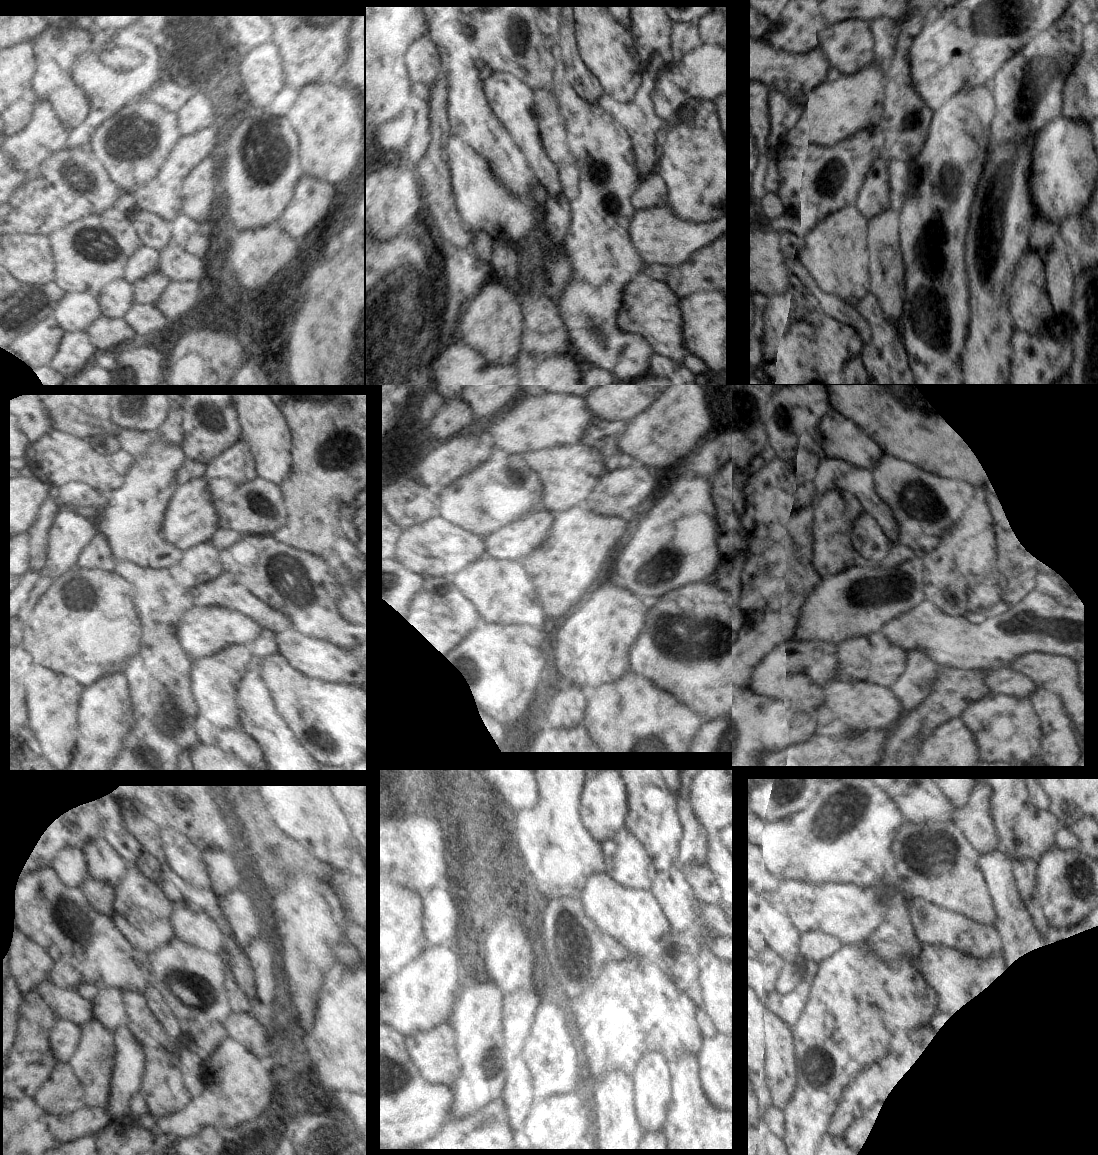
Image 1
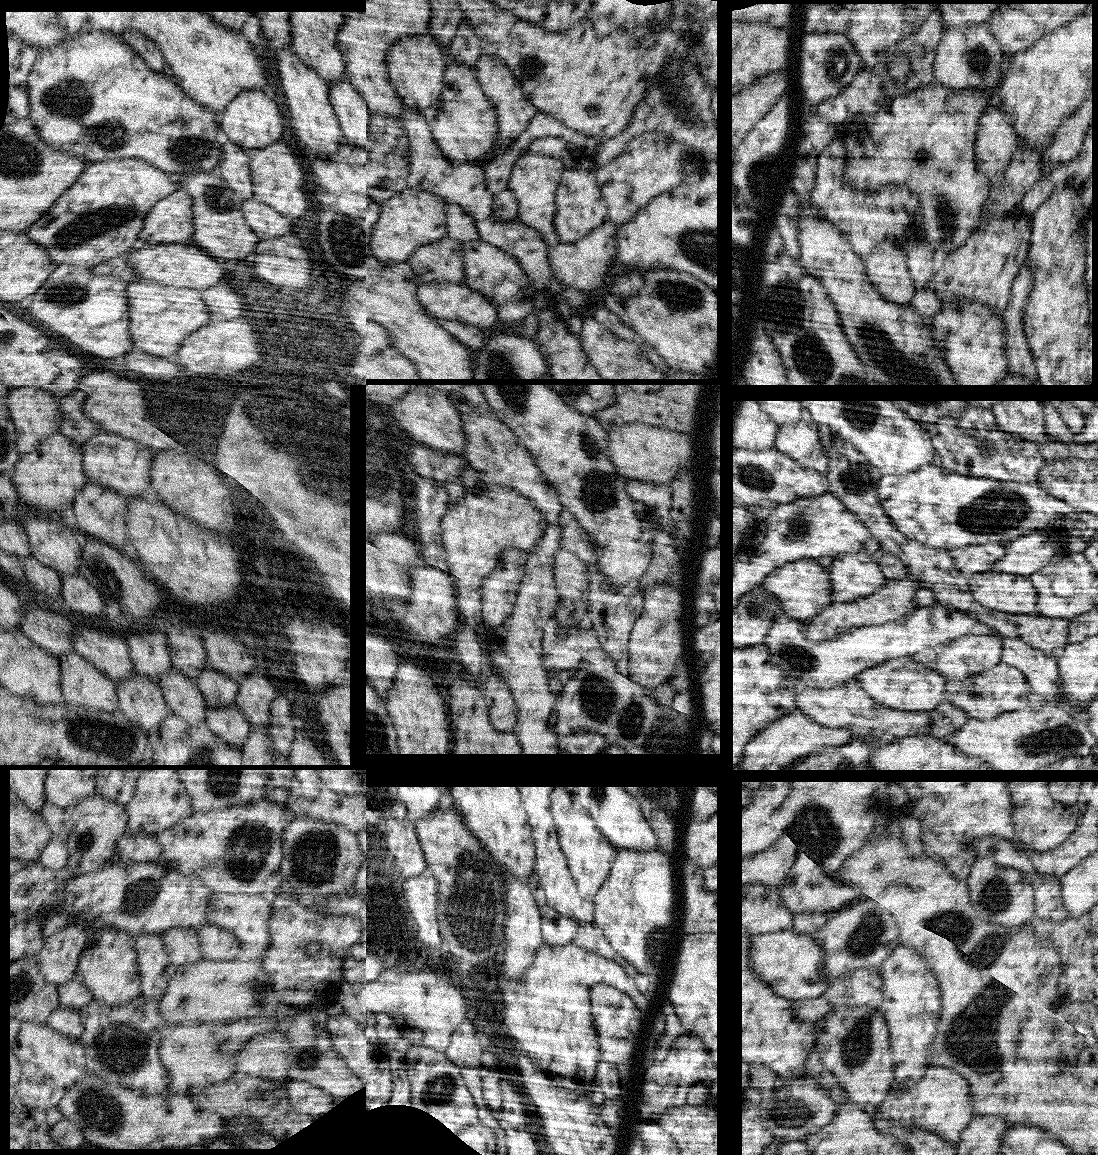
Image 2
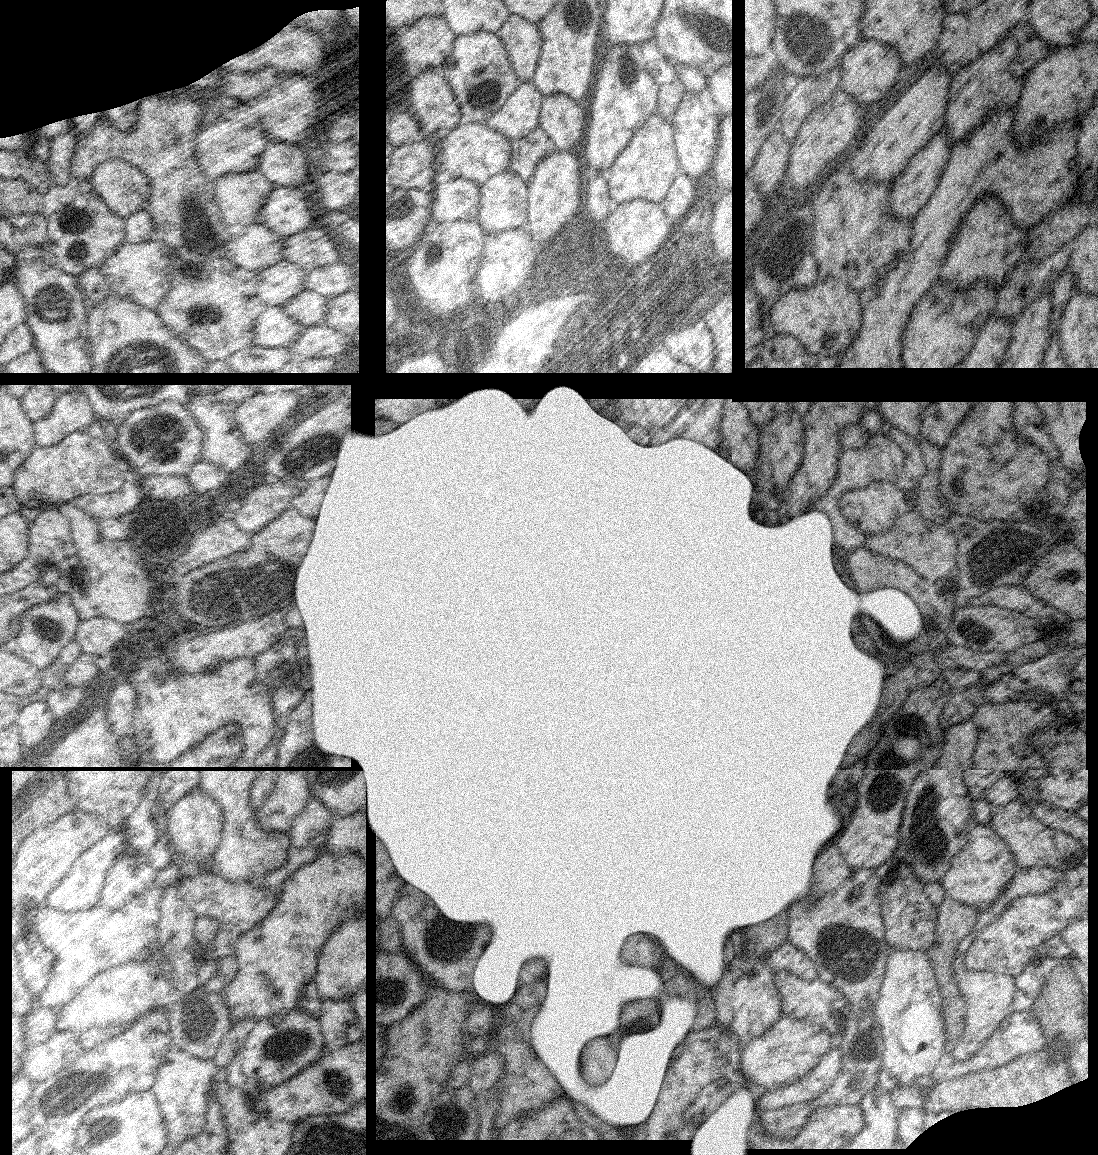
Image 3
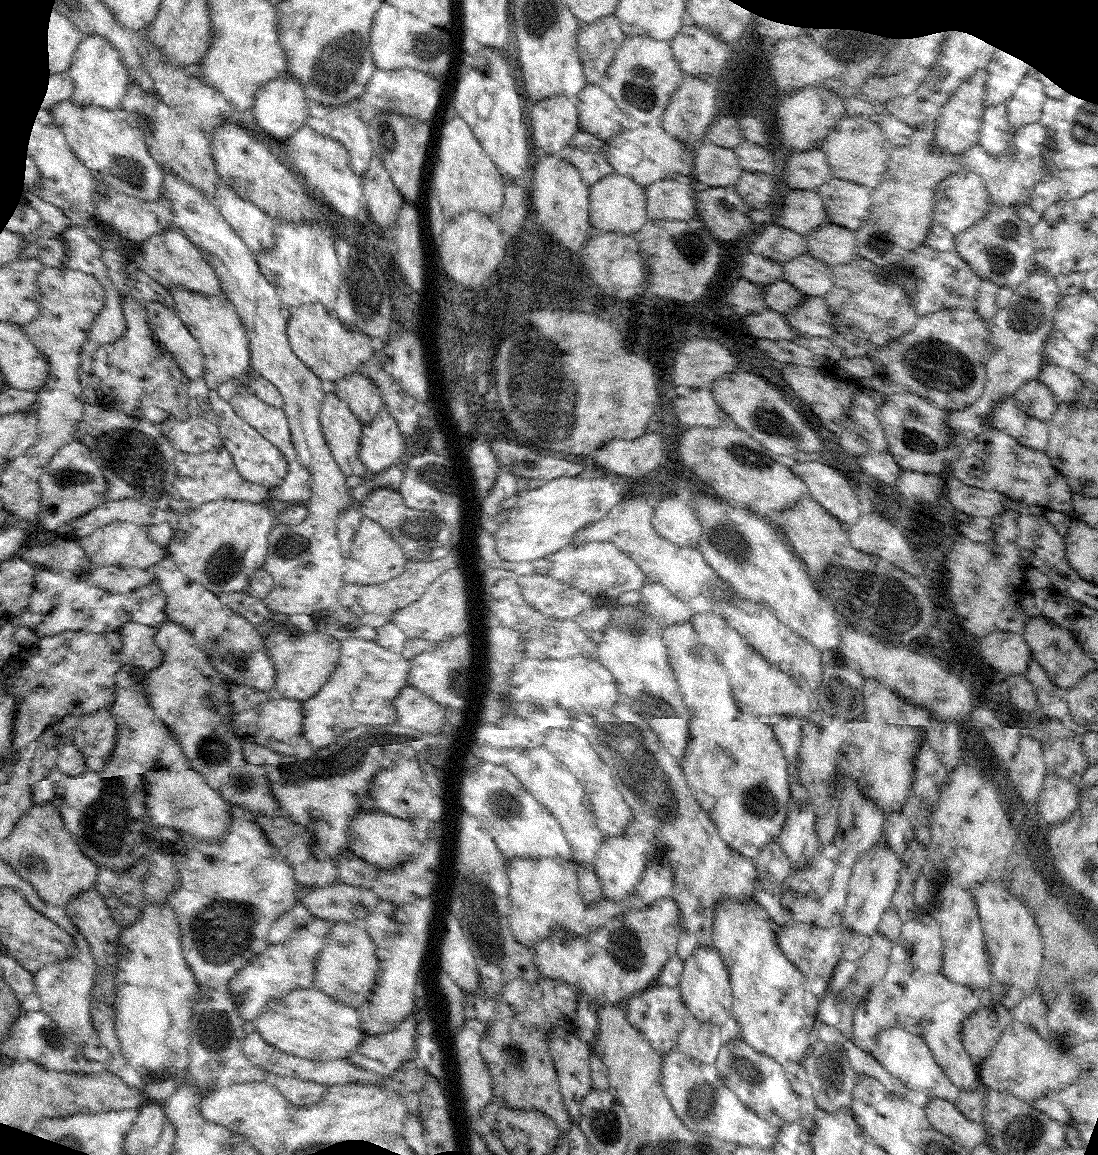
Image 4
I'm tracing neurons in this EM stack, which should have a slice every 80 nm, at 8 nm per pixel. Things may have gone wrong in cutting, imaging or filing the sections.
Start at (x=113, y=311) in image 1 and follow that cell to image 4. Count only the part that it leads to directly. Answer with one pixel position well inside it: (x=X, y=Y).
(x=807, y=274)

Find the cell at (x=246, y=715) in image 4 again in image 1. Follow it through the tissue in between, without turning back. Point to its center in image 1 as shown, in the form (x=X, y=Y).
(x=876, y=192)

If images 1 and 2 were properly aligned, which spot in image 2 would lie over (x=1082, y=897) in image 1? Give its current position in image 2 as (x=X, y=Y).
(x=832, y=50)

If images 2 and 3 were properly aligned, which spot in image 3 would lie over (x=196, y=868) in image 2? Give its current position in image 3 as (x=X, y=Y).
(x=99, y=335)

